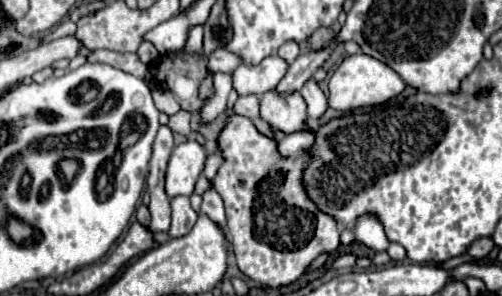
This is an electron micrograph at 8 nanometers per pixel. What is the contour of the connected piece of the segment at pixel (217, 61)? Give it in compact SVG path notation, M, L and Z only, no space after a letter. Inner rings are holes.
M215 49L211 55L209 55L209 61L207 61L207 69L211 73L215 71L223 71L223 73L229 73L233 71L233 67L241 65L241 59L233 59L233 55L229 55L229 51L225 49Z

